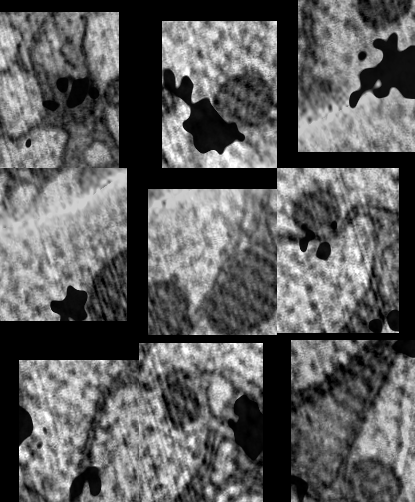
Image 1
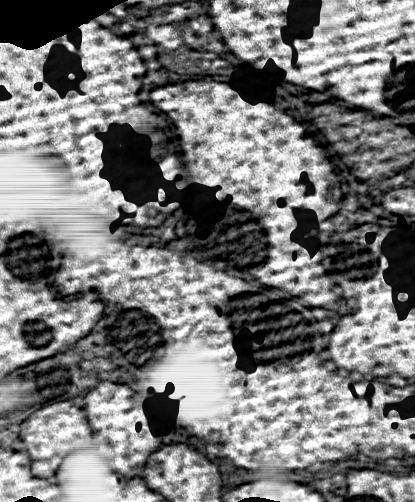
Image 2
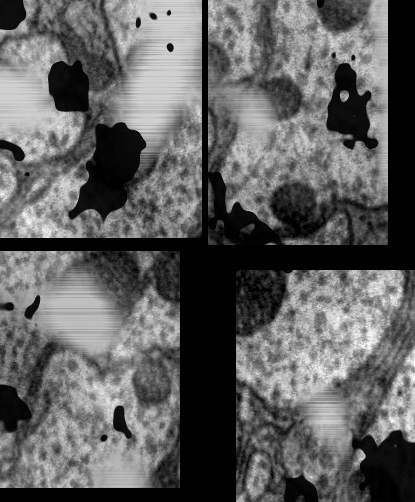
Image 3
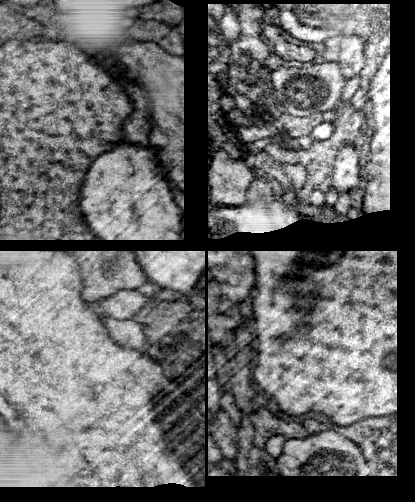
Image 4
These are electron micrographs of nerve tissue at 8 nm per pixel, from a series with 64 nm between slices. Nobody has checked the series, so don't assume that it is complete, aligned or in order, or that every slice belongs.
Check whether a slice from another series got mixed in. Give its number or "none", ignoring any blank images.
4

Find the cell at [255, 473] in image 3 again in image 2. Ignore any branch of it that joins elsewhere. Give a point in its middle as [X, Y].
[408, 201]

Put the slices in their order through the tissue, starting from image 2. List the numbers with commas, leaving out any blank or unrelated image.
2, 3, 1

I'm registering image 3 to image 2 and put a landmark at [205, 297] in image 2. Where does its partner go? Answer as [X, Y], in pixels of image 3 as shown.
[156, 229]

